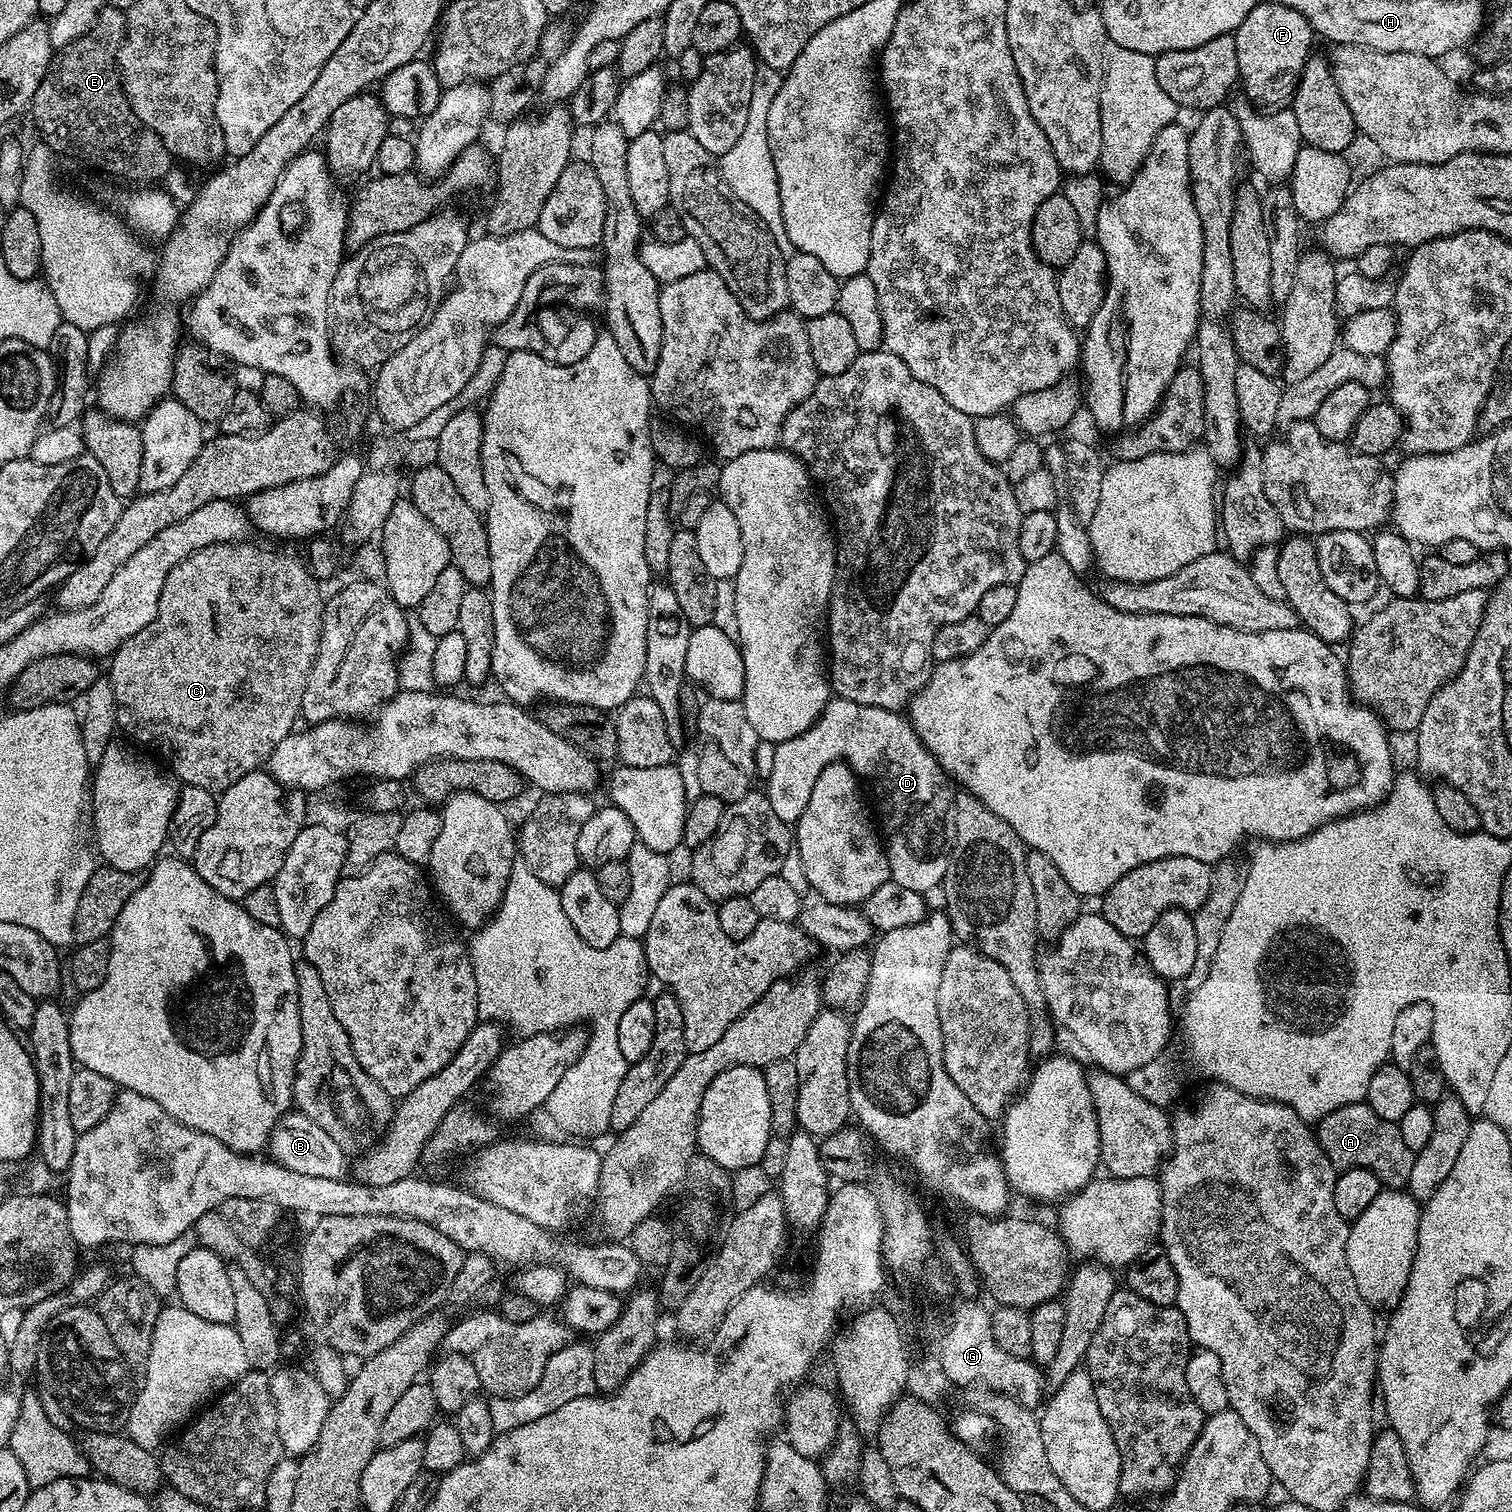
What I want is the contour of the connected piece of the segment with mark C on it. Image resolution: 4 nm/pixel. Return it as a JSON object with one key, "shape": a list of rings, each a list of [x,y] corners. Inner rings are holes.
{"shape":[[[248,543],[206,546],[190,554],[190,558],[178,562],[178,566],[170,570],[166,586],[162,586],[162,594],[158,598],[158,614],[154,622],[150,622],[150,626],[138,630],[138,634],[122,642],[120,649],[113,652],[110,657],[112,663],[110,679],[114,699],[117,702],[116,722],[119,731],[121,733],[124,731],[129,736],[127,737],[129,741],[137,740],[132,742],[153,748],[157,752],[155,755],[167,765],[181,785],[198,786],[213,794],[224,792],[230,786],[234,786],[238,778],[267,765],[274,746],[278,746],[278,742],[282,742],[282,738],[289,736],[297,727],[296,716],[298,720],[301,715],[302,698],[308,685],[308,675],[320,645],[320,631],[326,603],[325,593],[320,593],[321,581],[313,575],[305,561],[303,564],[302,561],[286,556],[282,552],[271,552],[268,548],[259,548],[256,544]]]}

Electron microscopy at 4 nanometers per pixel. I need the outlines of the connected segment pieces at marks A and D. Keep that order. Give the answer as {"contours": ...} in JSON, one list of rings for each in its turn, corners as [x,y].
{"contours":[[[[1367,1102],[1335,1108],[1330,1114],[1326,1114],[1326,1118],[1318,1121],[1315,1133],[1326,1158],[1330,1158],[1330,1162],[1338,1170],[1365,1168],[1380,1179],[1385,1189],[1407,1189],[1416,1153],[1402,1139],[1399,1123],[1378,1118],[1378,1114],[1374,1114]]],[[[832,702],[810,730],[776,745],[774,766],[766,777],[766,795],[774,814],[786,825],[799,820],[806,802],[810,802],[810,790],[814,790],[818,774],[826,766],[841,762],[857,777],[868,776],[877,802],[885,804],[882,832],[887,840],[890,879],[915,892],[928,894],[931,888],[939,889],[956,837],[956,792],[948,773],[900,712]]]]}

